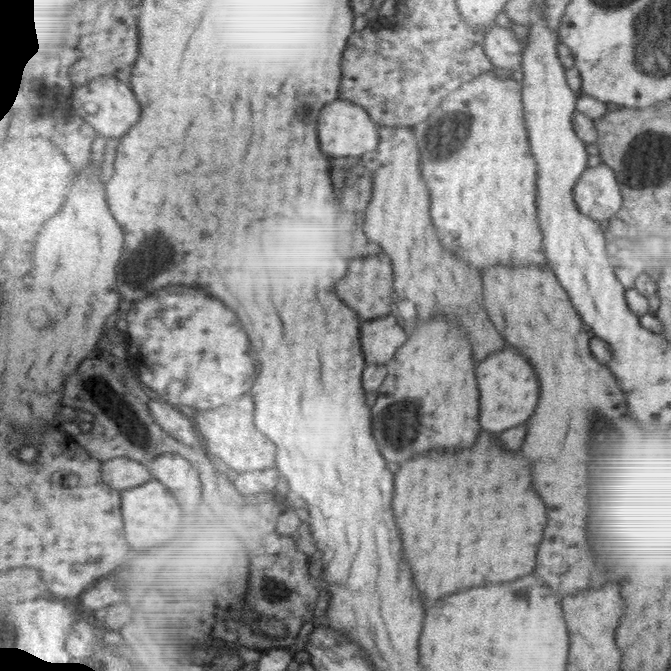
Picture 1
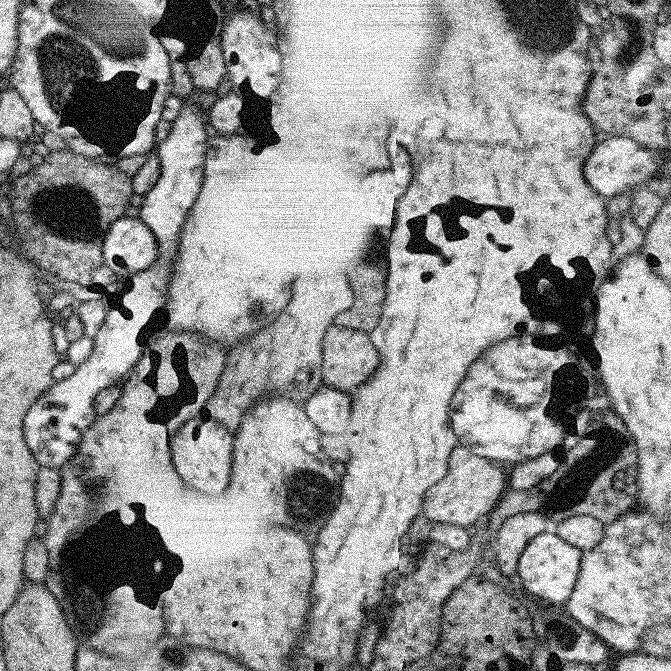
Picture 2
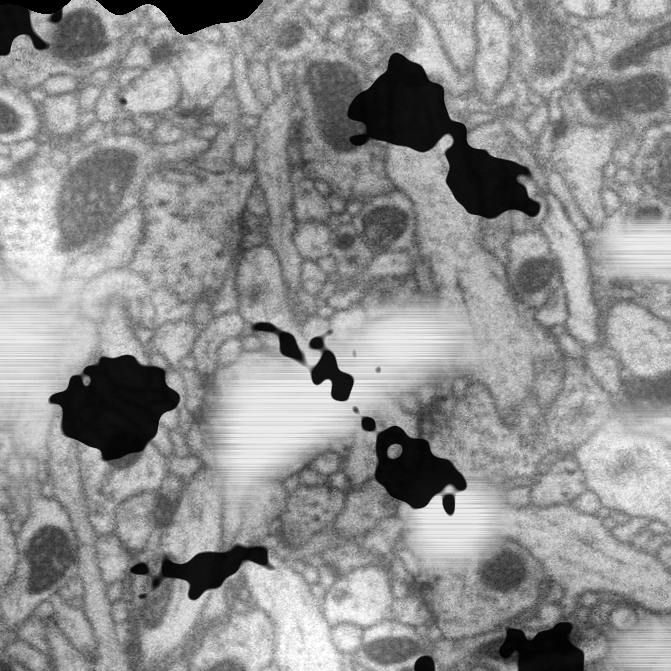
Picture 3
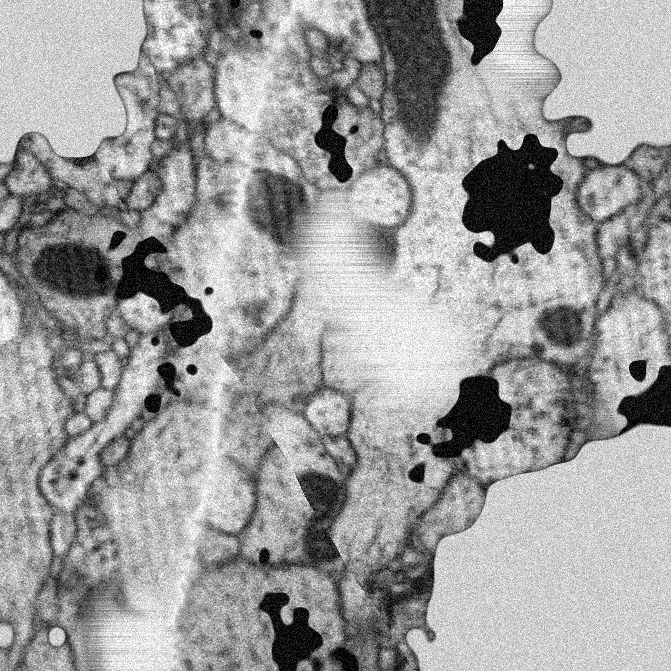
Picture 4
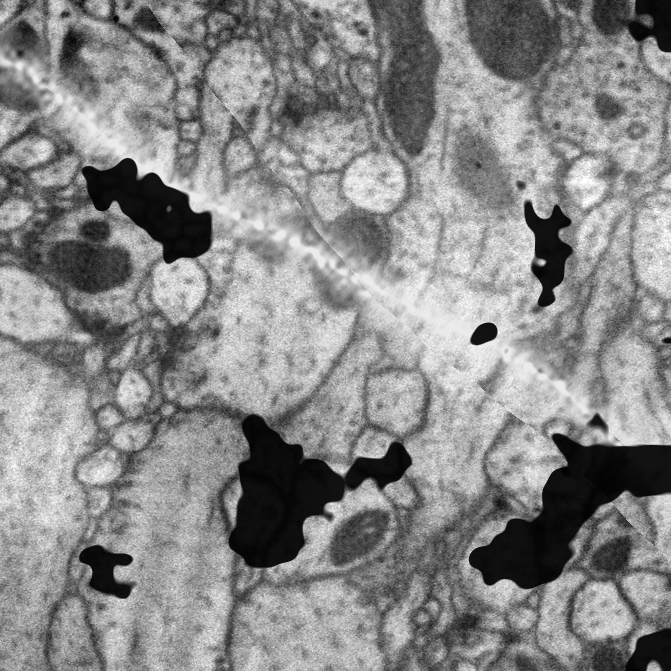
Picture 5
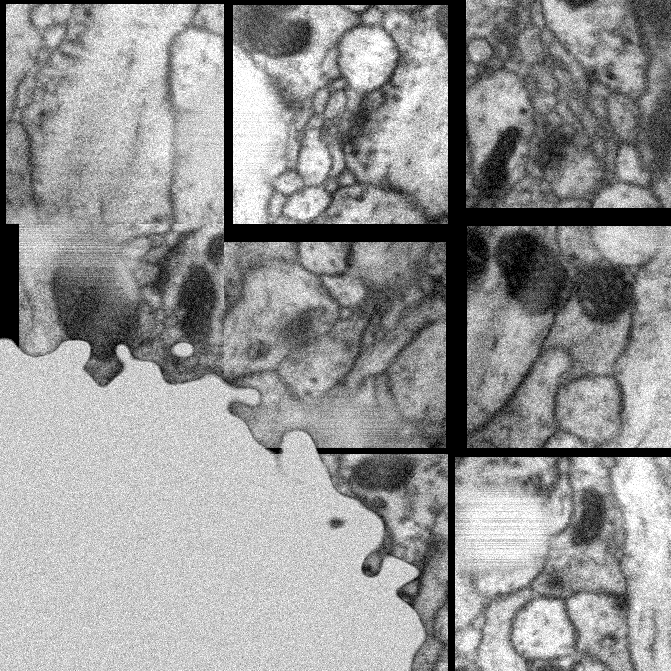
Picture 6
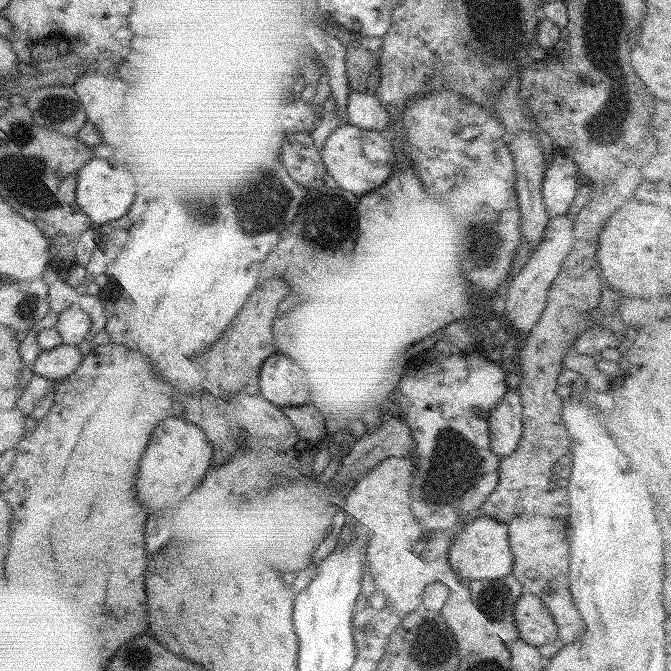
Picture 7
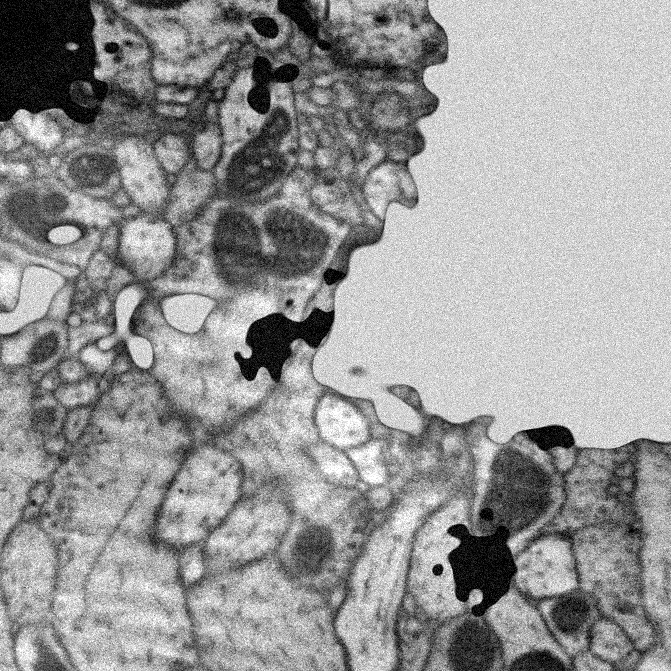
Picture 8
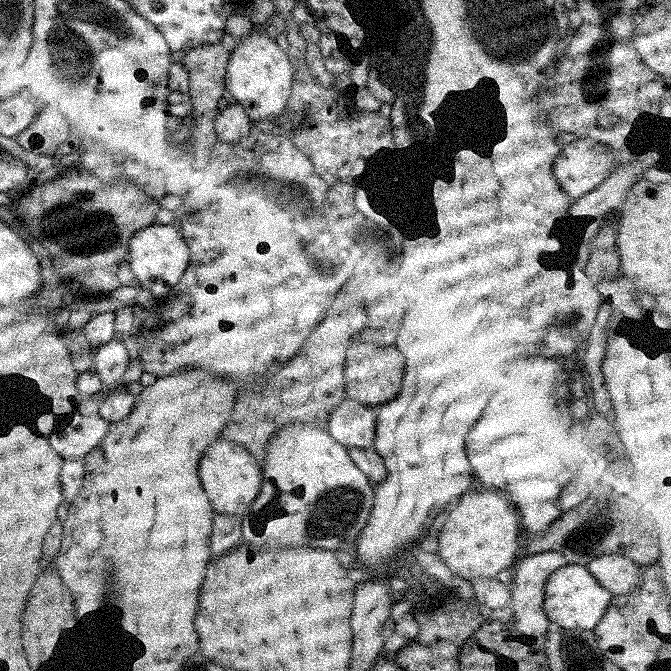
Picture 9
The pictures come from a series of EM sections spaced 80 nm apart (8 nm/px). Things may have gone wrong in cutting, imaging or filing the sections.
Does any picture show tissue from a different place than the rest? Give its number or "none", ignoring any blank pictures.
3

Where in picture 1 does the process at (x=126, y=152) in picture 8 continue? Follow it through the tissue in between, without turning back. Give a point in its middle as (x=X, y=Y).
(x=640, y=29)

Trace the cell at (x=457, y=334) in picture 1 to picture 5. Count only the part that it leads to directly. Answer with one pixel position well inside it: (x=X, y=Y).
(x=339, y=520)

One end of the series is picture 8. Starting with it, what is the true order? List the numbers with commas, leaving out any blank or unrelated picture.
8, 7, 6, 5, 9, 4, 2, 1

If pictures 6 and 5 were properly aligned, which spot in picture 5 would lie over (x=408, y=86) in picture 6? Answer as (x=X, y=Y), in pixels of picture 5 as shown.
(x=223, y=315)

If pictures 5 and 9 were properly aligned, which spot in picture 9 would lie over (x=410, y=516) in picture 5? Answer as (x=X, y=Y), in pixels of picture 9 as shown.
(x=386, y=495)

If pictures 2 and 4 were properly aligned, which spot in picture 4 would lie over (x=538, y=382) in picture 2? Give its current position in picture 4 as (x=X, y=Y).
(x=537, y=407)

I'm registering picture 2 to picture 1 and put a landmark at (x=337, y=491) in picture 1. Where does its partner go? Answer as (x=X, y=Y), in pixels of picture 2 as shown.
(x=362, y=560)

